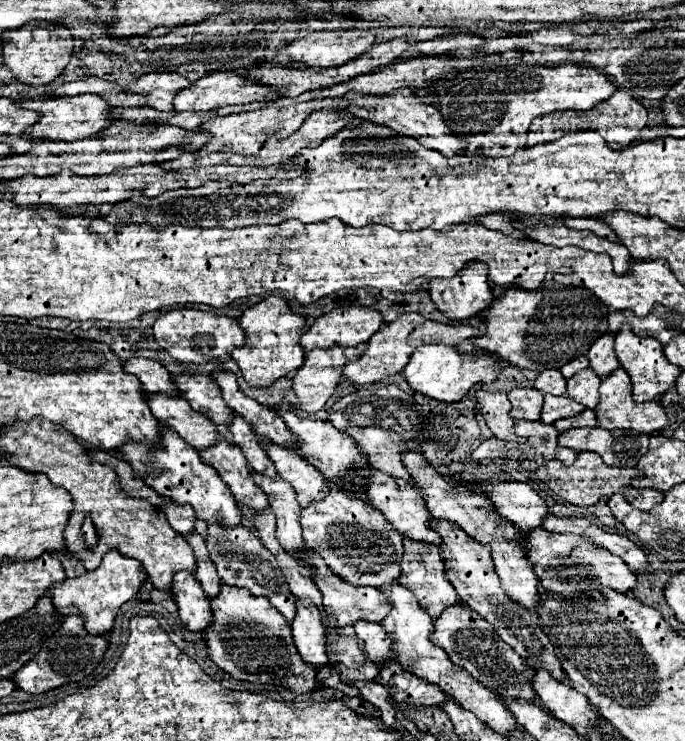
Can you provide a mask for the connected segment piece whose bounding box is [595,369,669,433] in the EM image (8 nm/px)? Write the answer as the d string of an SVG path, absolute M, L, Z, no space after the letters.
M619 369L619 371L613 371L609 377L603 379L601 387L599 387L599 405L595 407L595 415L597 415L597 421L603 429L635 429L639 433L655 433L655 431L661 431L669 425L669 419L663 411L663 407L657 403L657 401L651 401L651 403L635 403L633 397L631 397L631 381L629 381L629 375Z

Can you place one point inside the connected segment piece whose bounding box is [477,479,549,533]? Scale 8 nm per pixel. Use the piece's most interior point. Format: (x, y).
(517, 502)

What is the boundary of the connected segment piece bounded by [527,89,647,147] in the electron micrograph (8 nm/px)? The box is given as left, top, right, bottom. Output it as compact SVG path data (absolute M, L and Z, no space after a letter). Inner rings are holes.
M617 89L615 95L593 107L591 111L555 111L543 117L537 117L531 123L531 131L527 133L527 145L537 143L549 143L565 135L573 135L577 131L565 131L565 129L595 129L607 143L617 143L621 147L629 147L637 137L639 131L647 125L647 109L638 100L629 96L623 89ZM559 129L559 131L555 131Z

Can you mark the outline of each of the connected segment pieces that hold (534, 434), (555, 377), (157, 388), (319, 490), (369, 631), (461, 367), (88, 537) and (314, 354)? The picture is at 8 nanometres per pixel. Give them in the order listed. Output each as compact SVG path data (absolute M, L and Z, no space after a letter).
M517 421L515 433L525 437L525 443L509 443L509 441L497 441L495 437L485 439L475 451L473 459L531 459L537 465L547 463L549 459L559 459L565 465L571 465L577 457L577 451L563 449L557 443L559 431L553 425L545 425L541 421Z
M549 369L549 371L541 371L535 379L535 389L539 389L543 395L565 395L565 377L561 375L561 371L557 369Z
M129 359L123 365L133 375L139 375L139 381L147 393L151 393L151 395L163 393L169 397L181 397L179 389L171 381L169 371L161 363L157 363L153 359Z
M265 439L261 441L261 445L265 445L265 451L267 451L269 459L275 463L279 477L293 485L301 507L307 507L313 501L325 499L325 495L329 493L327 481L311 463L307 463L293 449L277 447Z
M357 621L353 627L355 627L357 637L365 643L365 651L373 663L383 665L387 659L395 659L393 641L389 639L389 635L383 631L379 623Z
M421 345L417 351L413 351L409 363L403 367L403 377L407 379L409 387L425 397L437 399L437 401L461 401L467 391L475 383L491 383L499 369L503 367L501 359L493 359L491 355L461 355L455 347L445 345Z
M85 517L83 527L81 527L81 533L83 533L83 539L85 539L85 545L87 547L95 547L97 545L99 535L97 535L97 529L93 527L93 521L89 517Z
M359 347L307 351L303 367L293 375L293 393L299 399L299 407L307 413L317 413L333 395L341 379L341 367L359 355Z

